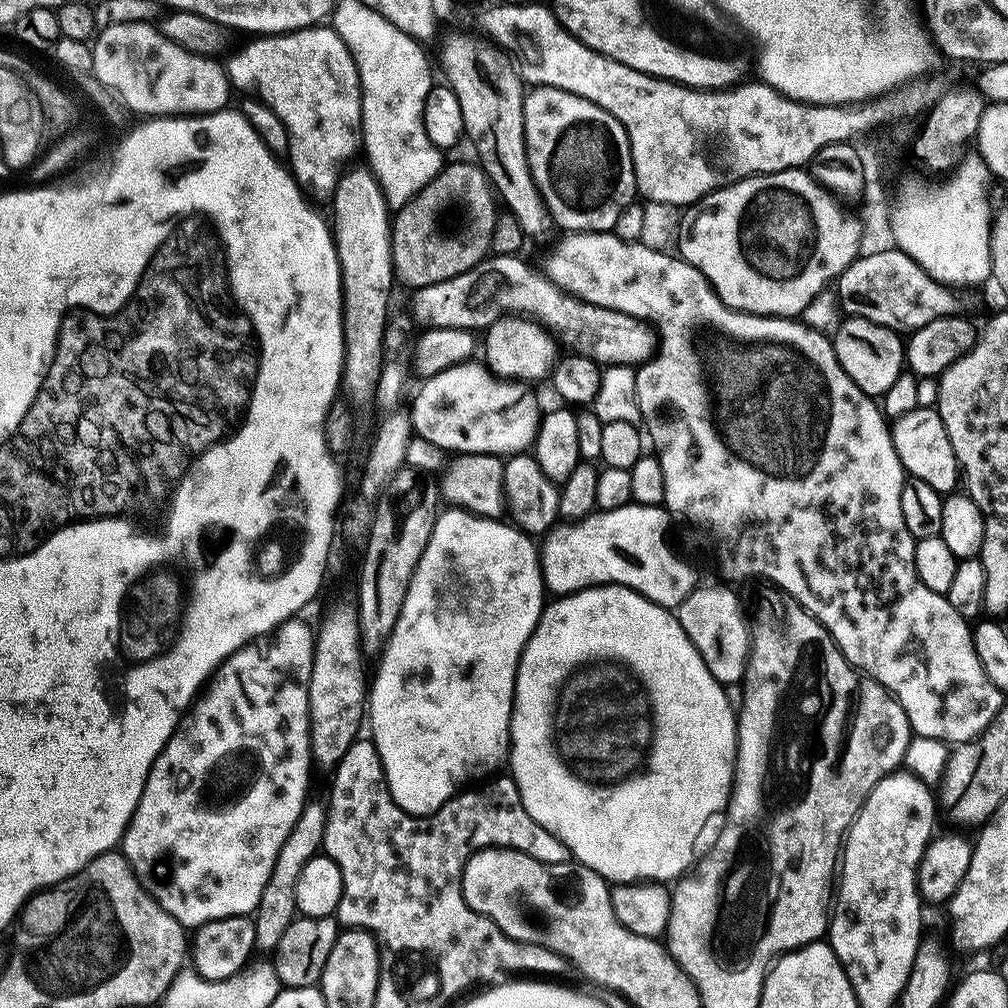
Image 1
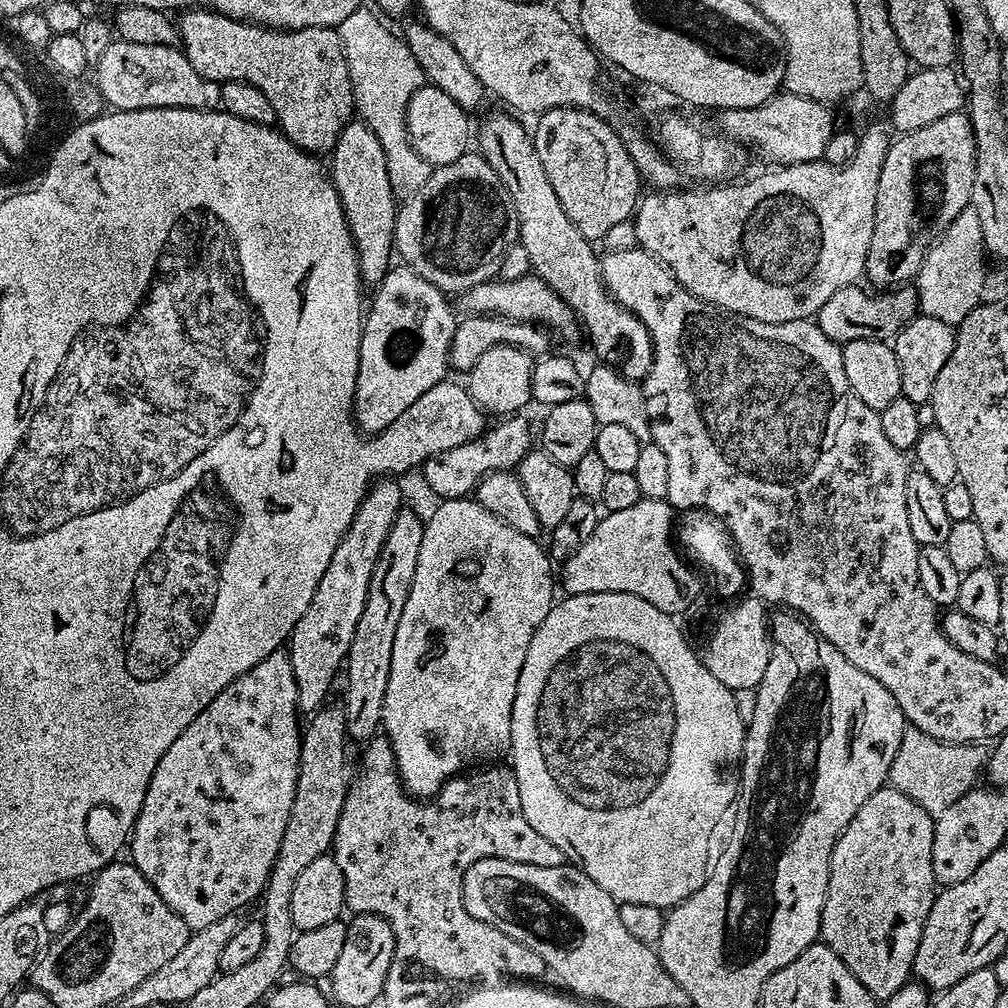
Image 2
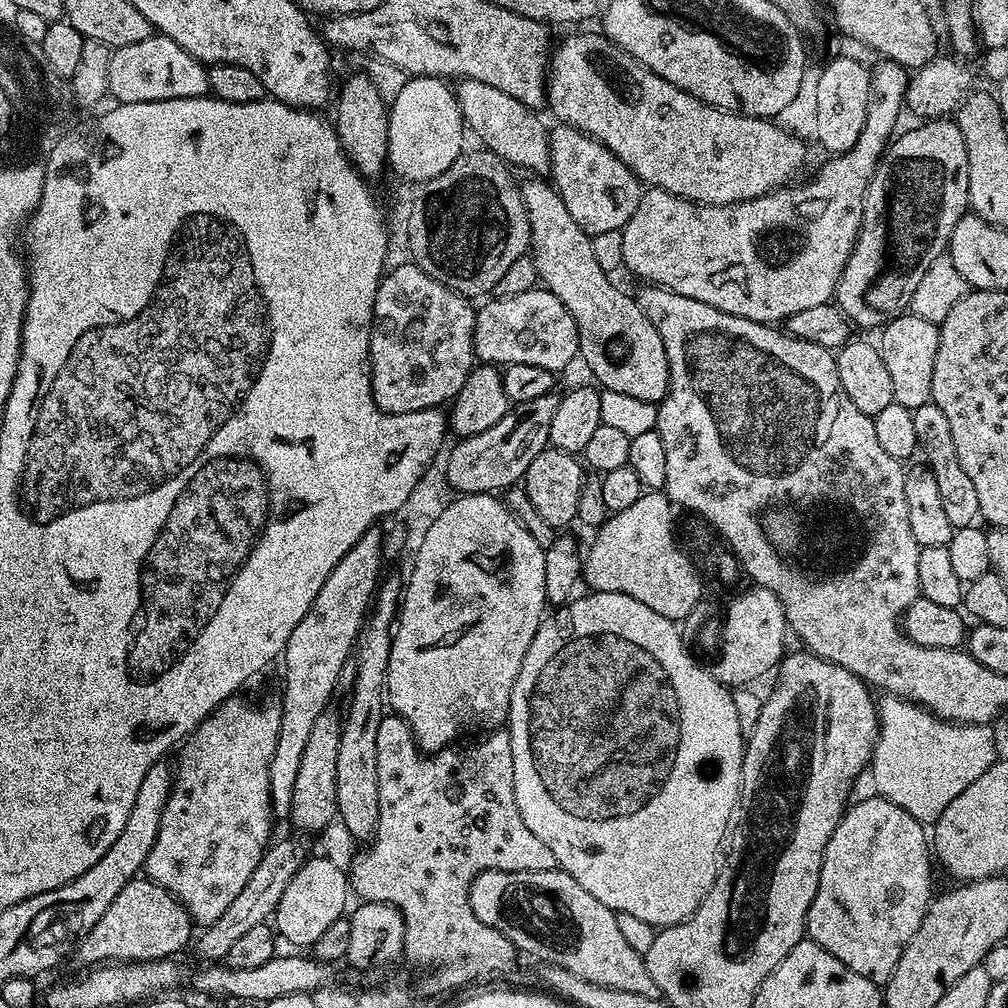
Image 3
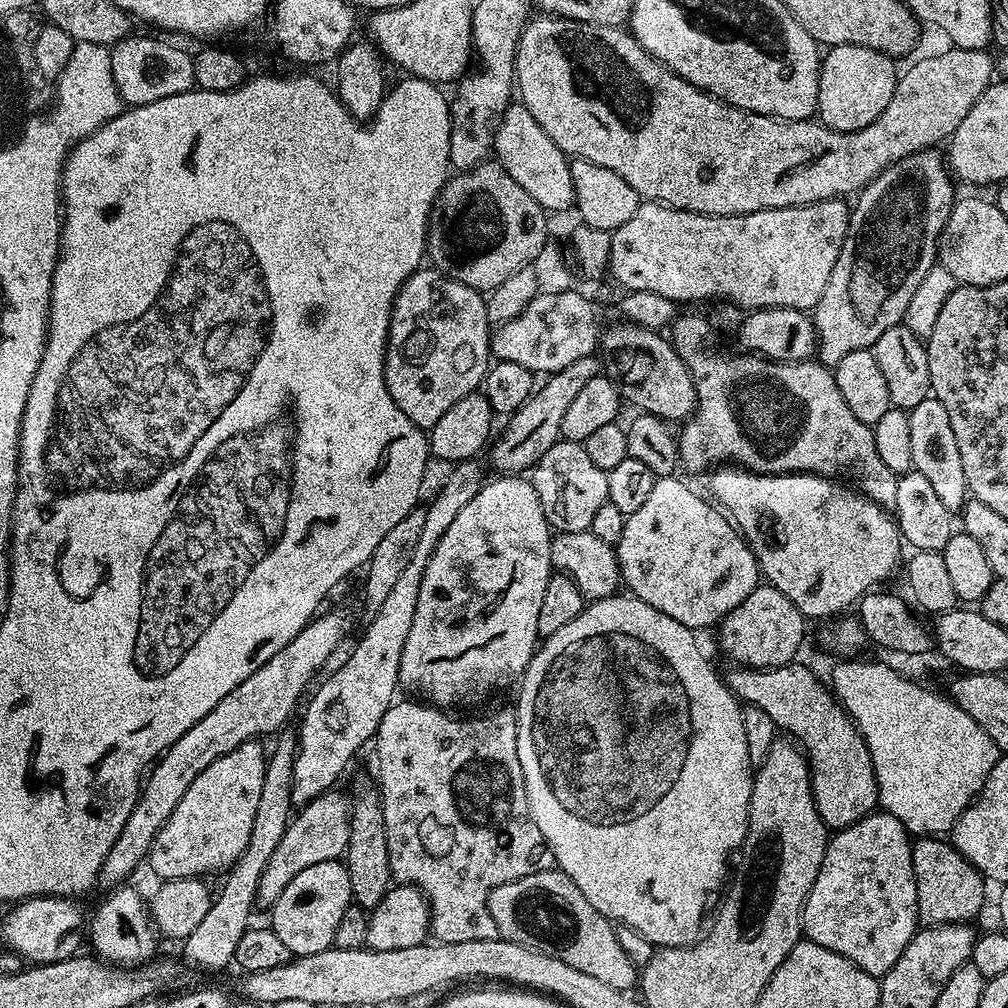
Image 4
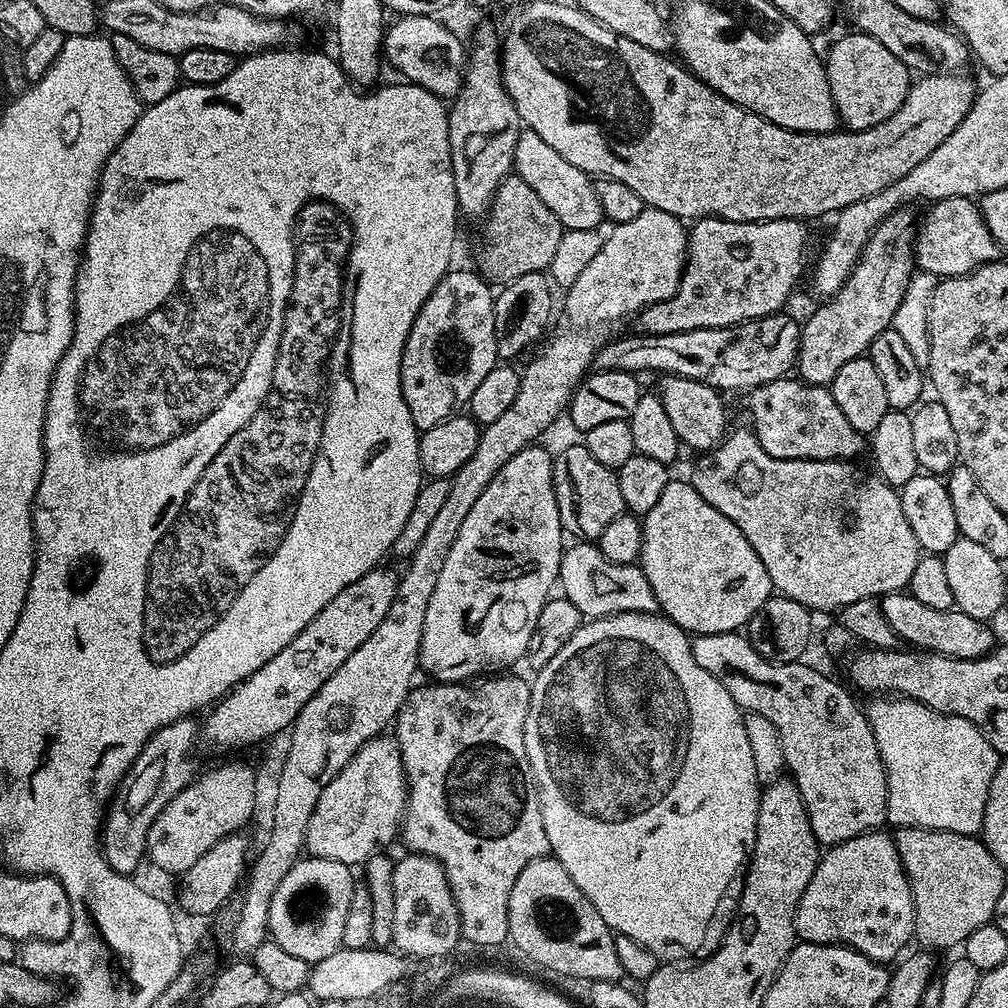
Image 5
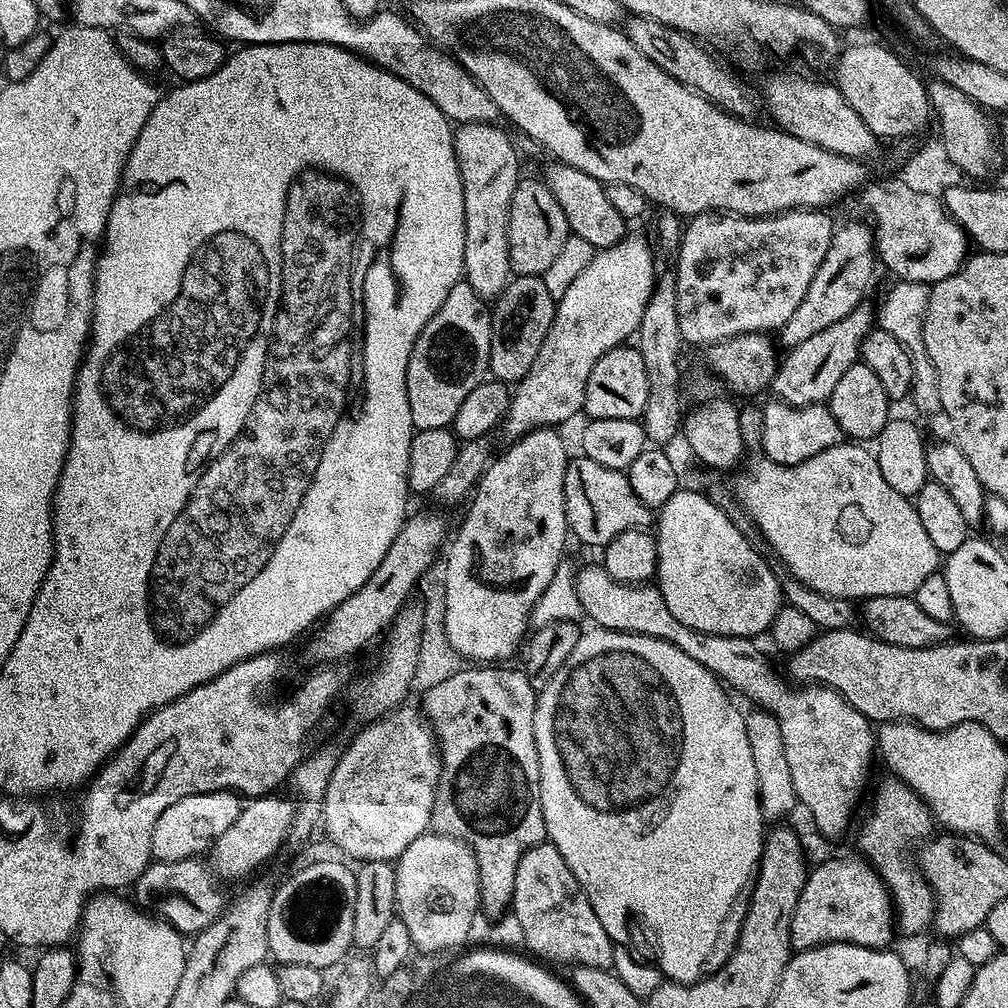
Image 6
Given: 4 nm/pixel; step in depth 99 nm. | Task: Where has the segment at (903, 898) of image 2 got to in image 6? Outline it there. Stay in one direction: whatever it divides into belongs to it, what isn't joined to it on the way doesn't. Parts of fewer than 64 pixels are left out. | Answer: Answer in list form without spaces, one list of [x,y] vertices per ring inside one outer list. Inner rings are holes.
[[[853,856],[824,860],[809,871],[790,922],[793,949],[816,948],[820,944],[857,944],[867,948],[891,945],[894,933],[892,895],[871,864]]]

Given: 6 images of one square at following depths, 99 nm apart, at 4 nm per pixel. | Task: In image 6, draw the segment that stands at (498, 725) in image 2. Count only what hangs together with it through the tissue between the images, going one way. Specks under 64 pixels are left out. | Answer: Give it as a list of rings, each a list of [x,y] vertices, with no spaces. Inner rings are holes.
[[[555,427],[536,428],[532,432],[527,432],[519,440],[509,443],[509,448],[504,453],[497,455],[487,471],[484,472],[483,478],[477,484],[477,488],[469,501],[469,506],[464,520],[454,537],[451,539],[446,550],[445,561],[447,564],[448,575],[446,577],[446,612],[445,612],[445,632],[446,638],[449,639],[450,646],[457,652],[460,657],[468,662],[504,662],[507,656],[517,655],[522,641],[530,628],[530,617],[532,607],[538,602],[538,598],[550,586],[550,578],[558,570],[558,566],[565,559],[564,543],[570,540],[568,530],[568,519],[566,518],[566,506],[564,505],[564,479],[566,478],[566,466],[569,458],[566,451],[562,450],[562,443]]]

